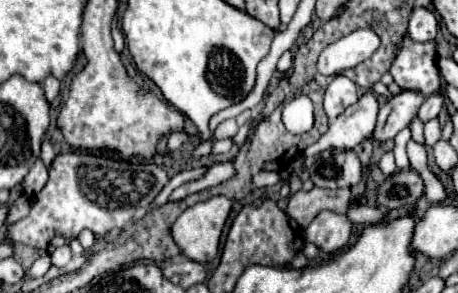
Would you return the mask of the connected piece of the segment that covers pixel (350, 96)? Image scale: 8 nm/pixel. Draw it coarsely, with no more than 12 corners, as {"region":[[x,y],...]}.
{"region":[[337,75],[325,93],[329,119],[357,103],[357,85]]}

